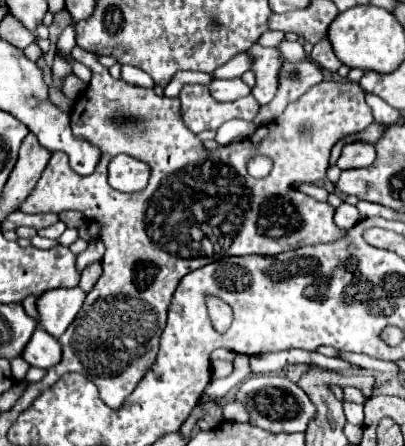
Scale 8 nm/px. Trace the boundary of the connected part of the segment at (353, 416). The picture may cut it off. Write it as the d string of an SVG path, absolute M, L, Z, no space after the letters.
M346 404L346 418L350 424L362 426L364 424L364 410L360 404Z

